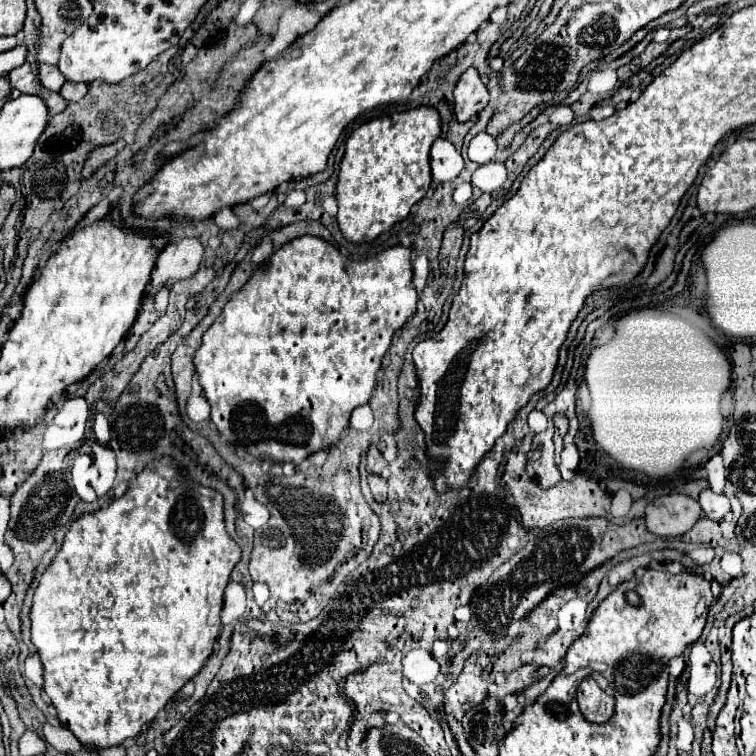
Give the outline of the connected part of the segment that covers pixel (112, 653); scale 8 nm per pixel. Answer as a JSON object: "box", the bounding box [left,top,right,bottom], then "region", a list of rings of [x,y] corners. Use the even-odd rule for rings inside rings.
{"box":[29,458,241,748],"region":[[[161,458],[157,462],[151,462],[145,466],[145,470],[131,482],[129,490],[113,500],[107,508],[101,508],[99,512],[83,514],[71,524],[71,530],[65,536],[65,542],[53,562],[43,572],[39,586],[35,588],[33,606],[29,612],[31,618],[31,642],[39,652],[41,664],[43,664],[43,690],[49,696],[51,704],[57,710],[57,718],[65,728],[69,728],[77,740],[83,746],[93,748],[111,748],[119,746],[129,738],[135,738],[141,734],[145,724],[151,724],[159,710],[163,710],[167,704],[171,704],[177,696],[177,692],[201,670],[209,654],[213,652],[213,644],[219,636],[221,628],[221,608],[223,608],[223,590],[229,584],[229,576],[233,566],[241,558],[239,546],[233,542],[233,538],[225,530],[223,520],[223,500],[205,500],[195,496],[197,484],[185,482],[179,474],[179,468],[173,466],[171,458]]]}

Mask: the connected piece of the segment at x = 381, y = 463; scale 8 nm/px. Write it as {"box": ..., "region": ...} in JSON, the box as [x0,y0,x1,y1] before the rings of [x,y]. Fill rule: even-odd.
{"box":[367,446,387,474],"region":[[[369,446],[367,450],[367,470],[373,474],[383,474],[383,470],[387,468],[387,462],[383,458],[383,454],[377,450],[377,446]]]}

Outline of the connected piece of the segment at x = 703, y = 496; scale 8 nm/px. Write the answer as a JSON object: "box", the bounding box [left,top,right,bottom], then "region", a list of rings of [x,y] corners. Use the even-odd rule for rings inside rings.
{"box":[699,488,731,520],"region":[[[709,488],[699,494],[699,504],[701,504],[705,516],[711,520],[721,520],[731,510],[729,500],[723,494],[715,494]]]}

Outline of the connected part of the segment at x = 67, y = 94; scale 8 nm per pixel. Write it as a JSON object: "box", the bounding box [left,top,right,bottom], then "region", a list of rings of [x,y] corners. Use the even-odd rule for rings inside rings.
{"box":[61,82,87,102],"region":[[[65,82],[63,88],[61,88],[61,96],[63,96],[67,102],[81,100],[85,94],[87,94],[87,84],[71,84],[71,82]]]}

